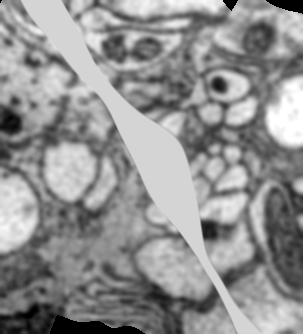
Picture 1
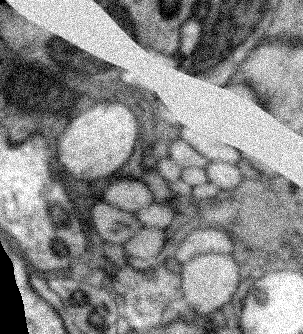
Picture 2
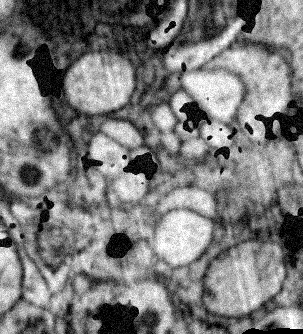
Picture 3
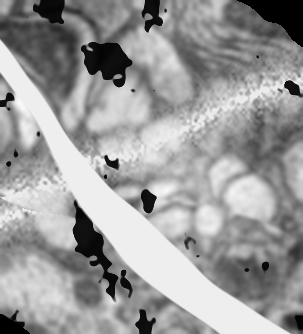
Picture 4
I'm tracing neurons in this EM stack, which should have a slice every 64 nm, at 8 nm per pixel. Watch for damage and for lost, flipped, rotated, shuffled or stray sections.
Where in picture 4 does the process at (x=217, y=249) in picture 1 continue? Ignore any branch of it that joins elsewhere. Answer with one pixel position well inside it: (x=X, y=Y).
(x=158, y=53)

